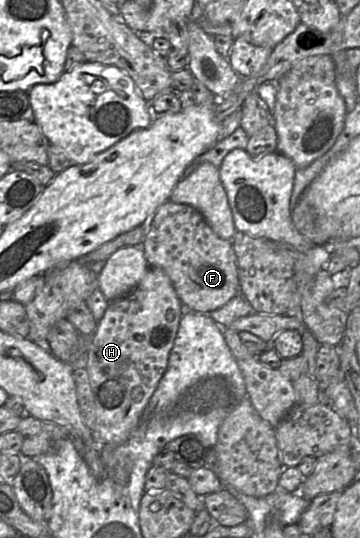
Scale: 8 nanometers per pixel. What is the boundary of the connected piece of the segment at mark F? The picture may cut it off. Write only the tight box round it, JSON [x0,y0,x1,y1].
[142,200,240,313]

